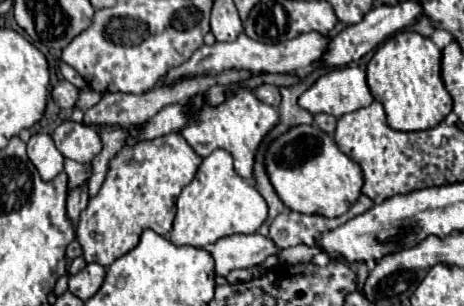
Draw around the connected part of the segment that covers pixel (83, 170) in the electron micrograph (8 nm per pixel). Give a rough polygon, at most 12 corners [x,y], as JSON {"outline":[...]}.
{"outline":[[64,159],[68,191],[84,187],[92,165]]}

